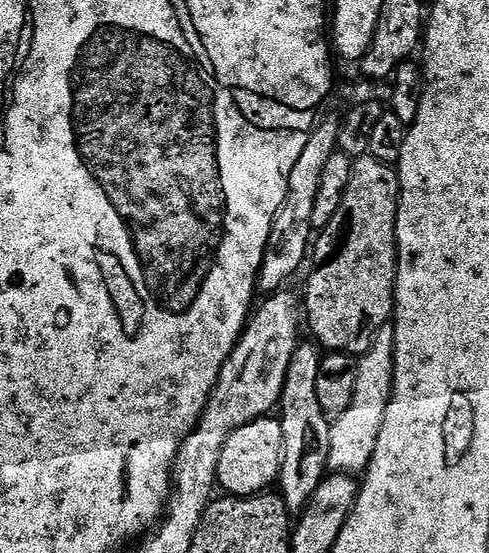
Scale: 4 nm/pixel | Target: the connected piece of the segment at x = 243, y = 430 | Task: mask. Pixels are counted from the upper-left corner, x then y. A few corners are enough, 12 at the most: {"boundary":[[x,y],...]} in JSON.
{"boundary":[[278,418],[241,425],[225,441],[218,486],[246,497],[276,486]]}

